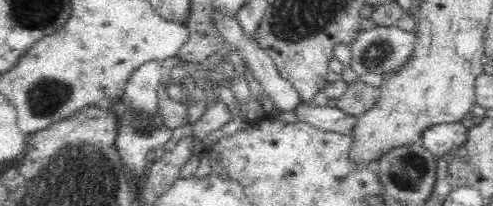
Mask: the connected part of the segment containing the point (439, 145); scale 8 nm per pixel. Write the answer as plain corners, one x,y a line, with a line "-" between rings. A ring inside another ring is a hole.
461,121
433,124
421,132
421,144
435,158
448,156
467,141
467,131

